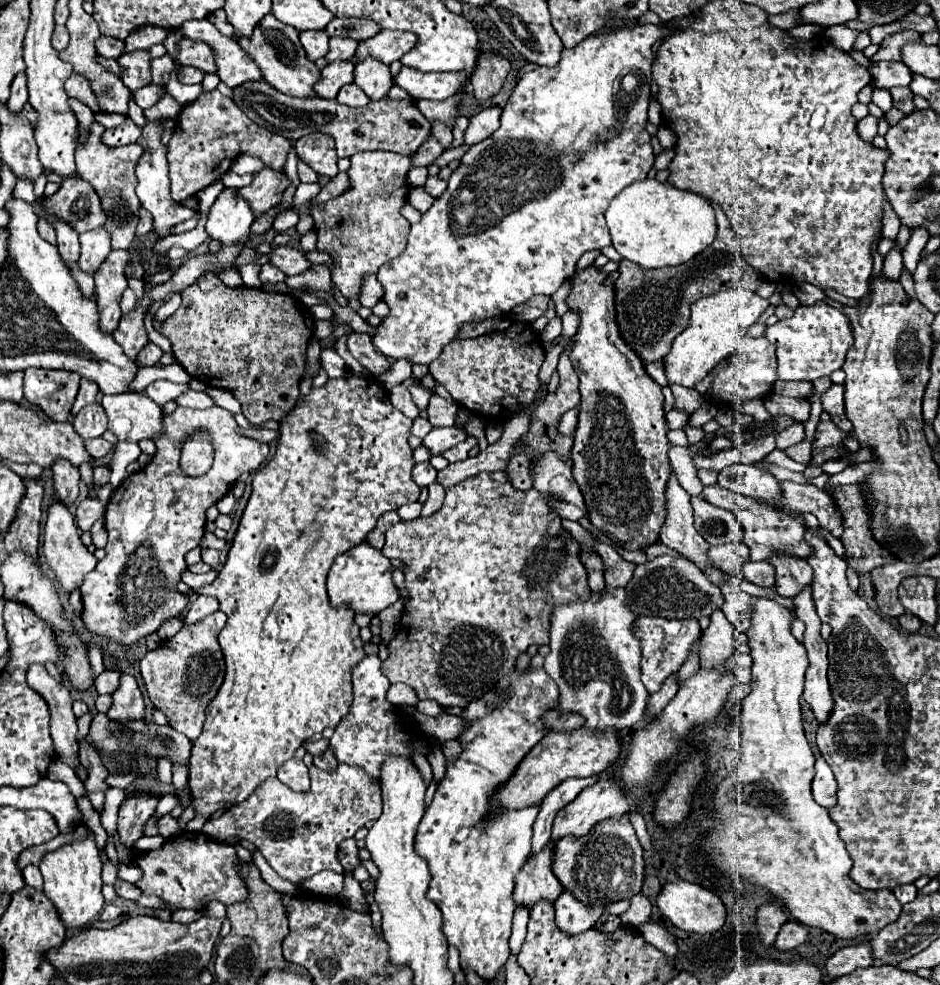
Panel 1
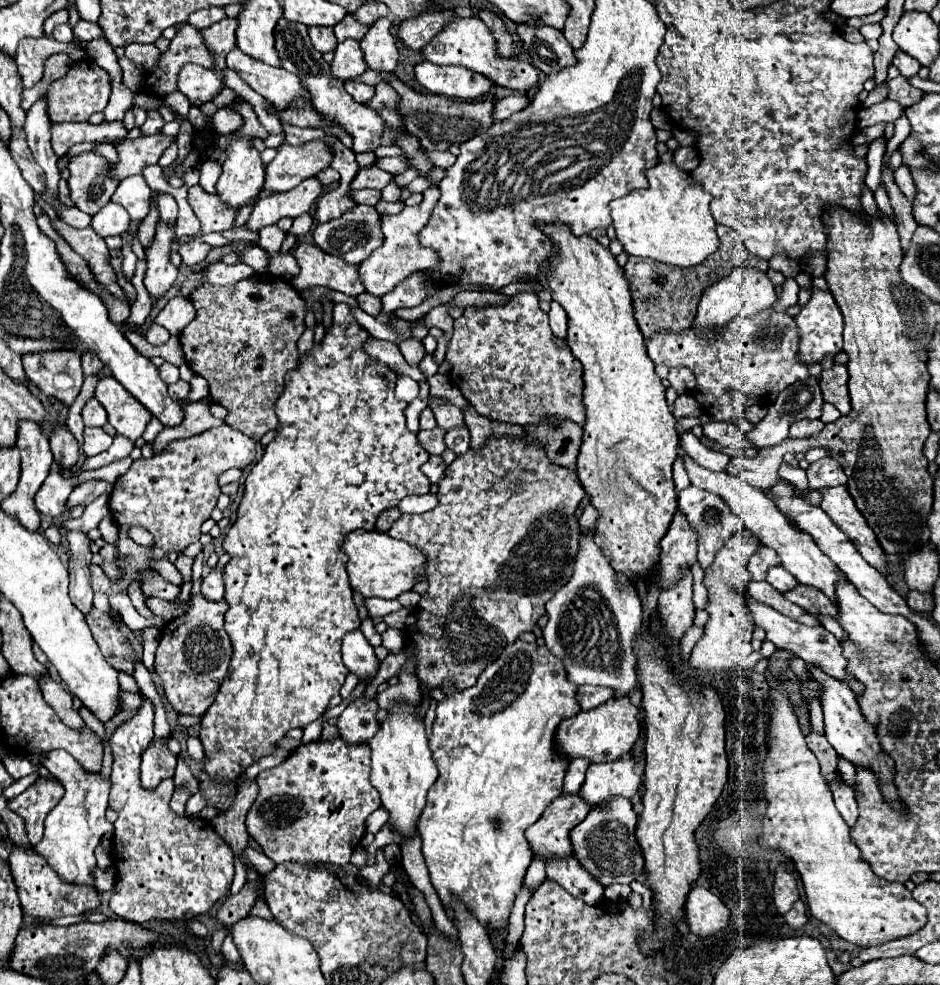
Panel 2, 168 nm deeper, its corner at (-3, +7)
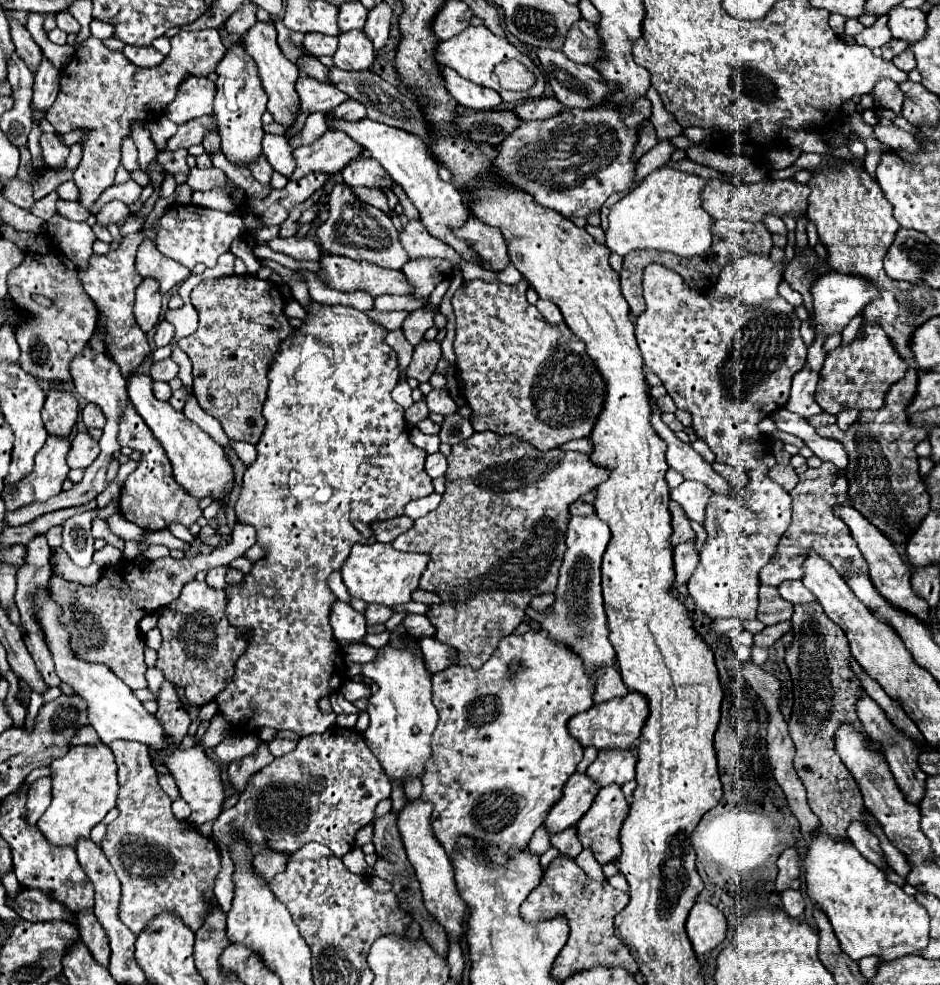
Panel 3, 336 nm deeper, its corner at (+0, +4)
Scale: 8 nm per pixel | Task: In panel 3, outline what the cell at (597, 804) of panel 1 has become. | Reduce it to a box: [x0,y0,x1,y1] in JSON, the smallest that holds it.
[586,749,636,787]

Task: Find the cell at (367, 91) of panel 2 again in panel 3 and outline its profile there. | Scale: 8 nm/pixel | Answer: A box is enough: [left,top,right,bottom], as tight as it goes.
[332,99,366,121]

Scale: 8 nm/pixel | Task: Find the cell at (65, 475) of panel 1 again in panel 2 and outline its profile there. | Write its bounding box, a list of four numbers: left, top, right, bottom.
[49,426,79,470]

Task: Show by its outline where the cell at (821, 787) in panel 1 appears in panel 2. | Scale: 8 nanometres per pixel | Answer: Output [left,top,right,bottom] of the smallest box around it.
[827,776,857,826]

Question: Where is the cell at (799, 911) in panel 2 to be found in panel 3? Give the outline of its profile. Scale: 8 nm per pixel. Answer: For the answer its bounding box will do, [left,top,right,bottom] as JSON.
[780,889,804,917]

